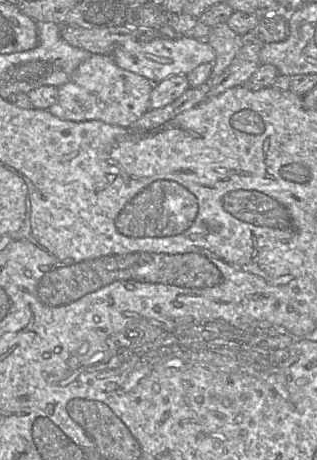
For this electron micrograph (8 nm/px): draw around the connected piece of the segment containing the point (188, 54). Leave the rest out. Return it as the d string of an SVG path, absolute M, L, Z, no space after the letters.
M165 35L148 42L126 42L113 52L112 58L120 68L158 84L174 75L187 75L201 64L214 63L215 52L205 39Z

